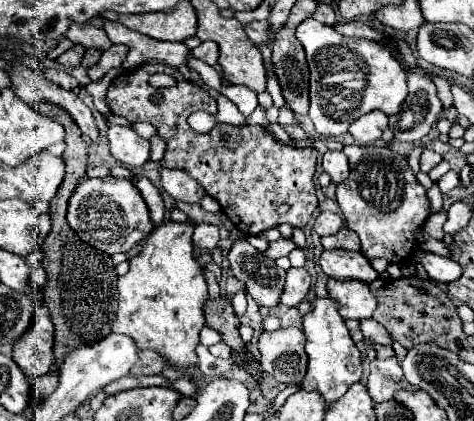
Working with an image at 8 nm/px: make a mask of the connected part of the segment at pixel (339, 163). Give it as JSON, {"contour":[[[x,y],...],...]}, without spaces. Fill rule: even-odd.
{"contour":[[[341,151],[323,153],[323,171],[327,171],[331,175],[331,181],[335,181],[335,183],[345,181],[345,177],[349,173],[347,157]]]}

